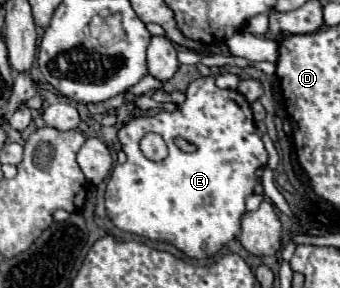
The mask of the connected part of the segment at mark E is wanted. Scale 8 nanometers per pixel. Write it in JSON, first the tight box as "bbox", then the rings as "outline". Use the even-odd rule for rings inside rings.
{"bbox":[105,77,267,259],"outline":[[[199,77],[187,87],[187,99],[183,105],[179,105],[175,111],[163,111],[153,117],[133,117],[129,123],[125,123],[119,131],[119,141],[123,143],[123,151],[127,155],[127,161],[123,165],[117,165],[107,179],[107,191],[105,191],[105,205],[107,215],[111,221],[127,233],[143,235],[153,241],[167,241],[179,247],[187,257],[203,259],[213,253],[217,253],[223,245],[227,245],[231,239],[237,237],[241,229],[241,217],[245,213],[245,199],[253,193],[253,187],[257,185],[255,171],[259,167],[265,167],[267,163],[267,151],[257,135],[257,127],[253,121],[251,105],[239,91],[219,89],[215,85],[215,77]],[[145,133],[159,133],[167,147],[169,155],[167,159],[155,163],[145,159],[145,155],[139,149],[139,141]],[[175,137],[183,137],[193,141],[195,151],[185,153],[175,145]]]}

